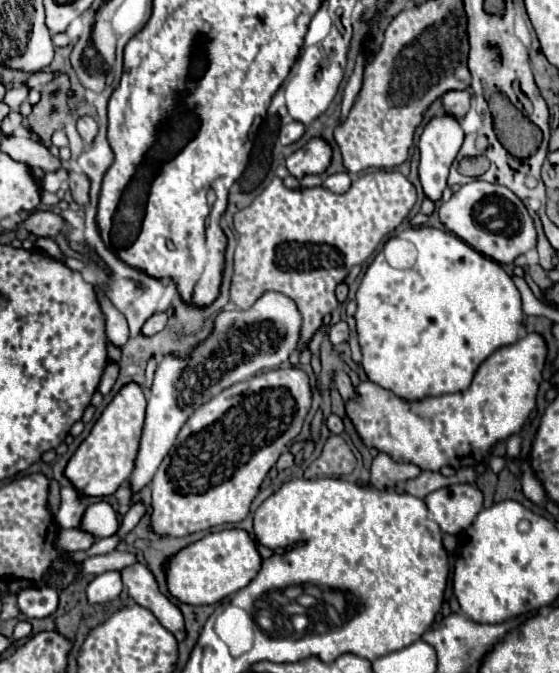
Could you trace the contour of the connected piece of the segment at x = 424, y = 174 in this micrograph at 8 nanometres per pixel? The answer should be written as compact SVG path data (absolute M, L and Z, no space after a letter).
M437 115L433 117L423 133L421 133L421 139L419 139L419 153L421 153L421 161L419 161L419 179L421 179L421 185L423 185L423 191L425 195L431 199L431 201L439 201L441 199L441 193L443 189L447 187L447 173L449 173L449 167L453 163L453 159L457 157L459 149L461 149L461 143L465 139L465 133L461 129L461 121L459 119L453 119L453 115Z

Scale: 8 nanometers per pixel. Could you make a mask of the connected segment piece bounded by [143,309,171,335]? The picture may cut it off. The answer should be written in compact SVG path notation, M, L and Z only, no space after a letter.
M171 309L165 311L165 313L159 313L159 315L153 315L145 325L143 325L143 335L155 335L159 333L165 325L167 325L167 319L171 317Z

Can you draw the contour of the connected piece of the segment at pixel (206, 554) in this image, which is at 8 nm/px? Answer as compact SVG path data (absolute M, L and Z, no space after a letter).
M225 529L205 535L183 547L165 563L169 593L187 605L211 605L249 585L259 573L261 557L255 541L243 529Z

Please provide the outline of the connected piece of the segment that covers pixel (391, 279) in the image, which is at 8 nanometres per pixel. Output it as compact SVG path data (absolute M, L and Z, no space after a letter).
M407 227L401 235L403 239L390 238L376 253L355 295L355 329L363 353L361 367L369 381L405 399L465 391L477 367L493 351L519 339L523 323L521 295L497 261L481 255L457 235L435 227Z

